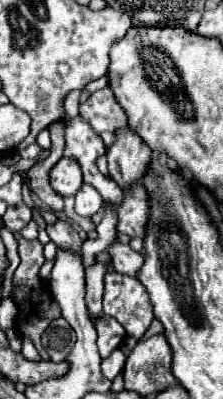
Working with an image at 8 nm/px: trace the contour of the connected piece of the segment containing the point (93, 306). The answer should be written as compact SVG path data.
M95 263L93 267L85 269L85 277L87 277L87 309L91 317L99 317L103 313L101 309L101 299L103 299L103 277L105 277L107 267L103 263Z

